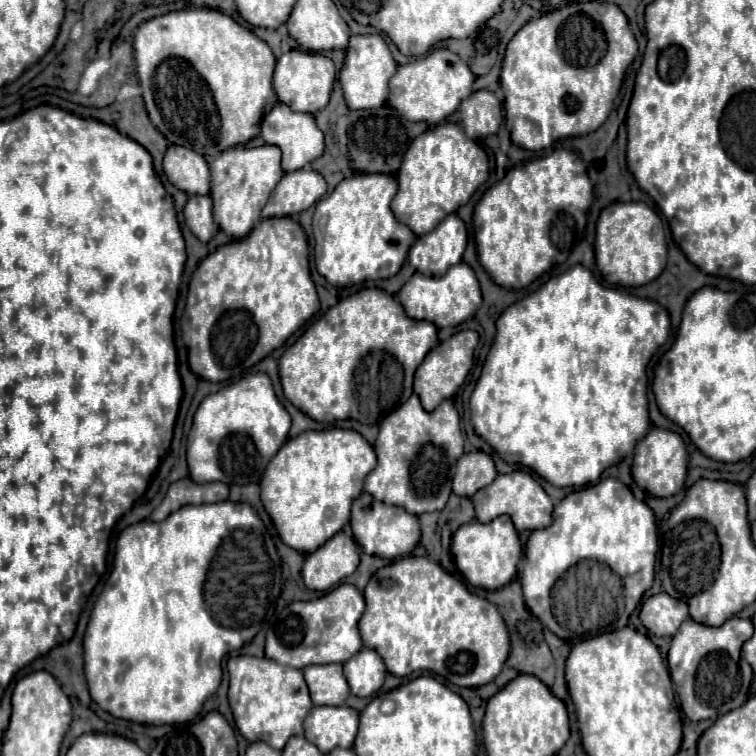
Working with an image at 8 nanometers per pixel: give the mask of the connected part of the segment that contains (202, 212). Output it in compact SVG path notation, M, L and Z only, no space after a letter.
M190 196L184 206L184 220L190 232L206 244L214 234L210 196Z

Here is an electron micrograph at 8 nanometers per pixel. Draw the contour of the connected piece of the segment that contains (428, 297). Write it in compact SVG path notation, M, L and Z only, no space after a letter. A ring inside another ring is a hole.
M460 262L440 278L428 278L416 272L398 292L398 300L410 318L428 320L438 328L446 328L446 326L458 326L464 320L468 320L482 304L482 292L474 270L466 262Z

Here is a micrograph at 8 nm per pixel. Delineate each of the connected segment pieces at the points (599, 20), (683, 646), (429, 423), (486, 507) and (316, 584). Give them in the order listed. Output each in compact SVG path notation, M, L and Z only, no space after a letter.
M566 4L560 10L526 22L508 42L500 74L504 90L504 122L512 134L512 142L526 150L539 151L556 140L584 136L598 130L610 114L614 96L622 86L624 72L636 58L636 52L636 38L628 28L624 12L616 4Z
M738 616L726 620L718 628L694 622L692 618L684 620L680 632L676 632L672 638L667 663L681 710L690 721L716 718L734 708L740 708L746 702L748 690L742 686L740 676L740 648L752 636L752 632L752 622Z
M416 394L380 422L380 434L374 442L378 466L366 476L364 490L376 500L400 506L412 514L442 510L452 494L452 476L456 460L464 452L460 416L450 400L436 410L426 412Z
M512 472L512 474L498 474L496 480L488 486L482 488L472 496L472 504L476 508L476 518L480 522L490 522L496 516L508 514L516 526L518 532L522 530L536 530L536 528L546 528L552 522L552 500L544 492L544 488L526 472Z
M338 532L316 552L308 554L302 568L304 584L310 590L328 590L350 576L360 562L358 546L352 536Z

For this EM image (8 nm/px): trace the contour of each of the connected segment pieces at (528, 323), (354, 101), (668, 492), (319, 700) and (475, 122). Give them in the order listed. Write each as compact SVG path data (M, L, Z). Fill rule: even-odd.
M582 264L572 266L564 274L552 276L540 290L532 292L530 296L514 302L504 310L504 314L496 320L496 338L494 344L486 356L486 362L482 366L482 374L478 378L478 384L470 396L470 412L472 412L472 426L478 436L482 436L506 462L512 464L522 464L532 468L538 476L548 480L552 486L566 488L566 486L586 486L586 484L596 484L600 474L620 462L624 456L634 452L636 442L644 432L650 428L650 418L648 418L648 376L646 376L646 364L652 358L652 354L662 346L668 338L670 332L670 316L664 306L660 306L654 300L638 298L634 294L616 290L616 288L606 288L602 286L594 274L584 268Z
M372 34L350 36L350 44L346 48L346 60L340 70L340 82L348 108L350 110L380 108L388 98L388 80L394 76L396 66L398 64L392 58L382 36L372 36Z
M652 426L650 432L636 446L632 476L634 476L636 484L652 496L666 498L666 496L674 496L678 490L682 490L682 486L686 482L686 468L688 468L686 446L684 446L682 438L672 430Z
M342 664L308 666L302 670L314 704L344 704L350 694L348 682L342 674Z
M478 90L462 100L460 104L464 132L472 138L484 138L498 132L502 122L502 102L490 90Z

